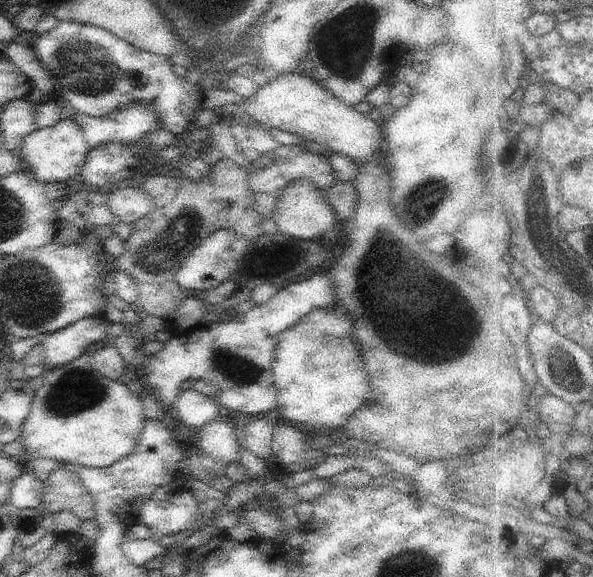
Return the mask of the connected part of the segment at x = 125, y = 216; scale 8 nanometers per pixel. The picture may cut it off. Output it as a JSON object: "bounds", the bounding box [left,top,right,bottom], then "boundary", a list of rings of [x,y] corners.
{"bounds":[104,186,153,224],"boundary":[[[133,186],[126,188],[112,188],[104,191],[106,204],[120,221],[135,224],[153,208],[153,198],[143,188]]]}

